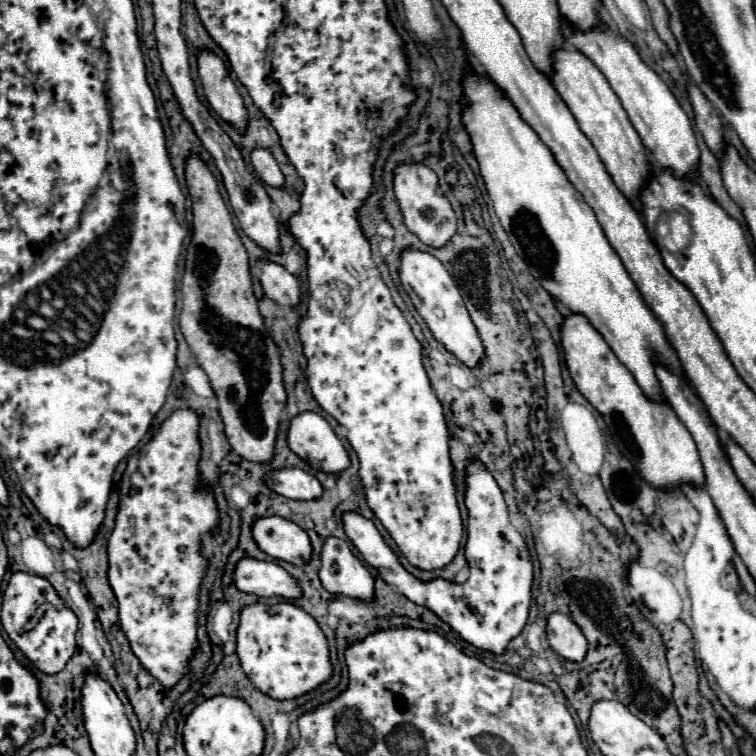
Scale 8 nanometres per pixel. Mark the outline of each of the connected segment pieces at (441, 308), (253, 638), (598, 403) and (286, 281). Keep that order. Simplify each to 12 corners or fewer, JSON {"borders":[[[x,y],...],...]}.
{"borders":[[[408,249],[400,279],[416,311],[466,367],[482,339],[454,279],[430,253]],[[292,603],[248,605],[236,653],[274,699],[334,673],[314,617]],[[584,317],[564,319],[578,391],[650,487],[704,487],[672,407],[646,399]],[[260,261],[266,297],[284,307],[300,303],[300,283],[282,265]]]}

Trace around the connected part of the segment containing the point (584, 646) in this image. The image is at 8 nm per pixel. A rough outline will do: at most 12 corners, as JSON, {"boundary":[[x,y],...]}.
{"boundary":[[562,613],[548,617],[548,643],[568,661],[582,661],[588,641]]}

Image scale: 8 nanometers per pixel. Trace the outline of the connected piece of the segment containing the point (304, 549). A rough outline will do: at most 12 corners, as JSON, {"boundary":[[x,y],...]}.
{"boundary":[[282,517],[254,523],[258,547],[274,559],[312,559],[308,533]]}

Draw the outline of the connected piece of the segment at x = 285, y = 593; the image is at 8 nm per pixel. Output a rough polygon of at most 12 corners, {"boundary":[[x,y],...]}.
{"boundary":[[242,559],[236,587],[258,597],[300,599],[298,581],[280,565]]}

